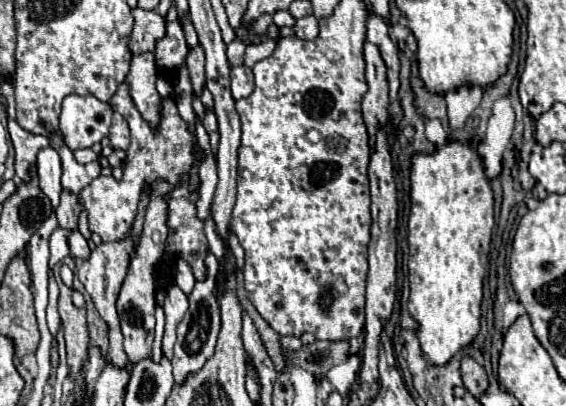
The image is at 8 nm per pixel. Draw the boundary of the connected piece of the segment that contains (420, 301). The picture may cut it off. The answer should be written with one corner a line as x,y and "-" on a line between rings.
448,142
434,154
412,156
412,210
408,220
408,312
418,322
416,336
432,366
444,366
480,330
482,282
494,226
494,198
482,160
470,144

